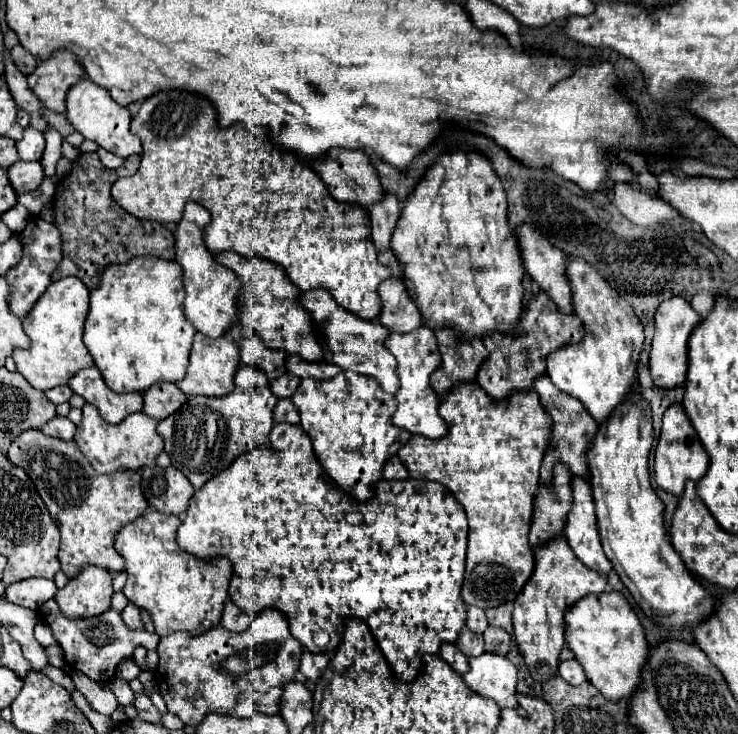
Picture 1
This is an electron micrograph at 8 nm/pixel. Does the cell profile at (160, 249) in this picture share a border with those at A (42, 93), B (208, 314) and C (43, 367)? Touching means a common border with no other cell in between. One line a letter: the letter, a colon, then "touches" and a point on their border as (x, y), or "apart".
A: apart
B: touches (173, 247)
C: touches (76, 277)

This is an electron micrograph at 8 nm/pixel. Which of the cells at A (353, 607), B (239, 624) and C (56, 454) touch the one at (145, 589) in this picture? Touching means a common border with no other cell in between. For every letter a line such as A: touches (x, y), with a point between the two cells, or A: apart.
A: touches (204, 558)
B: touches (222, 610)
C: touches (116, 533)

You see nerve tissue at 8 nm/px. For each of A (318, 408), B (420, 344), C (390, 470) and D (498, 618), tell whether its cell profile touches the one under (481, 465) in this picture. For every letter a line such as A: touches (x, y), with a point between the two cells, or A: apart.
A: touches (403, 445)
B: touches (442, 419)
C: touches (403, 465)
D: touches (499, 605)

